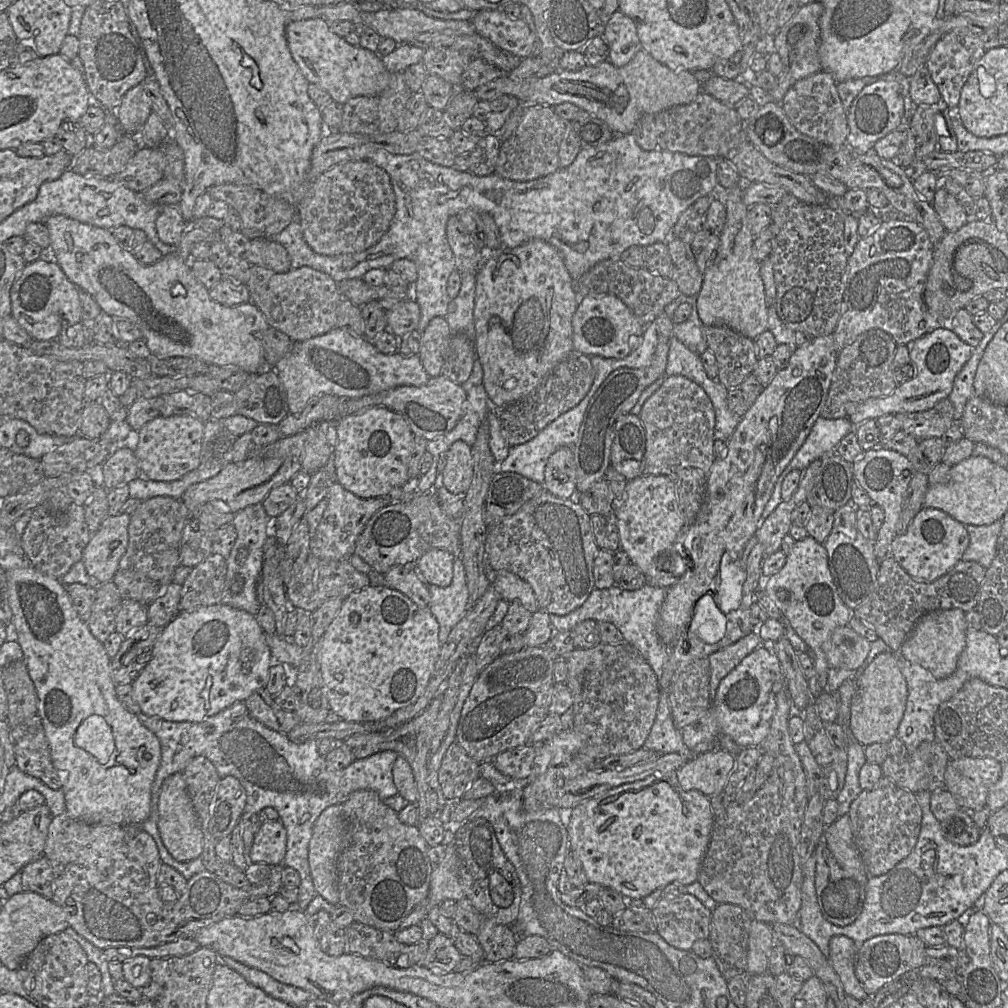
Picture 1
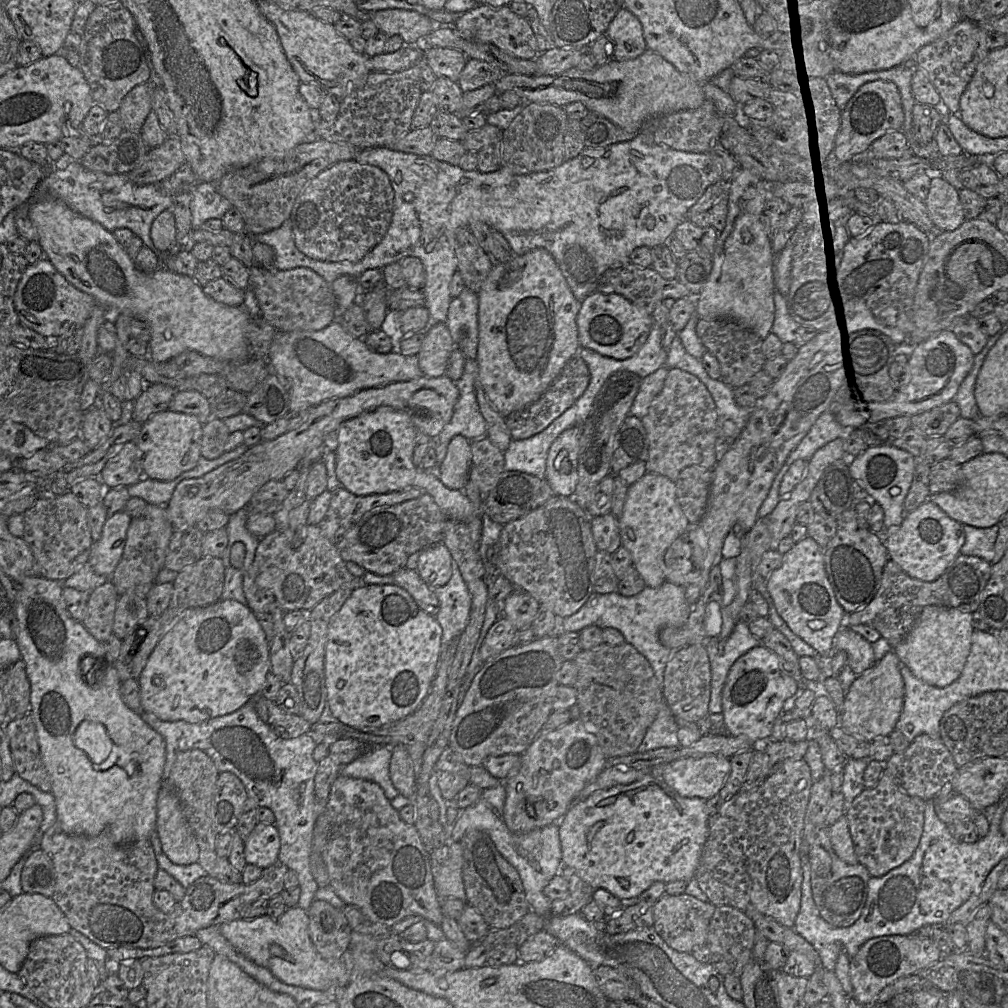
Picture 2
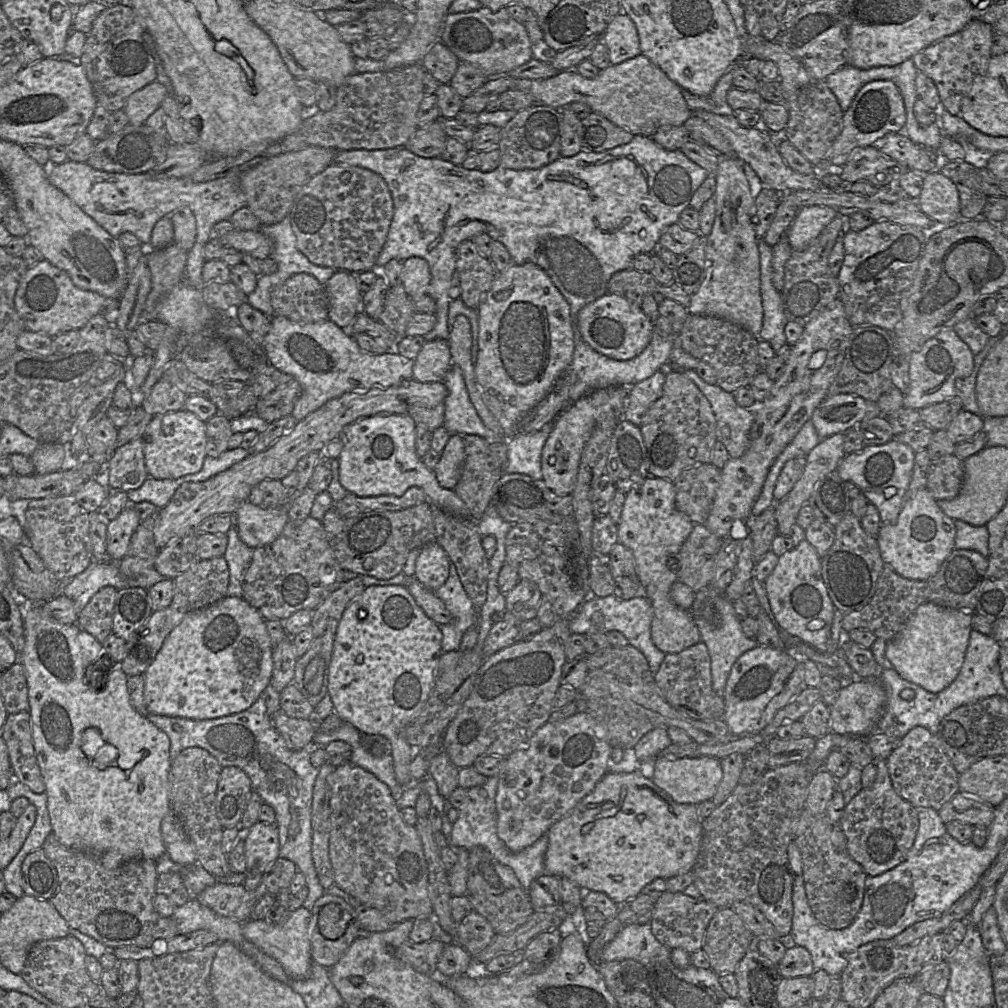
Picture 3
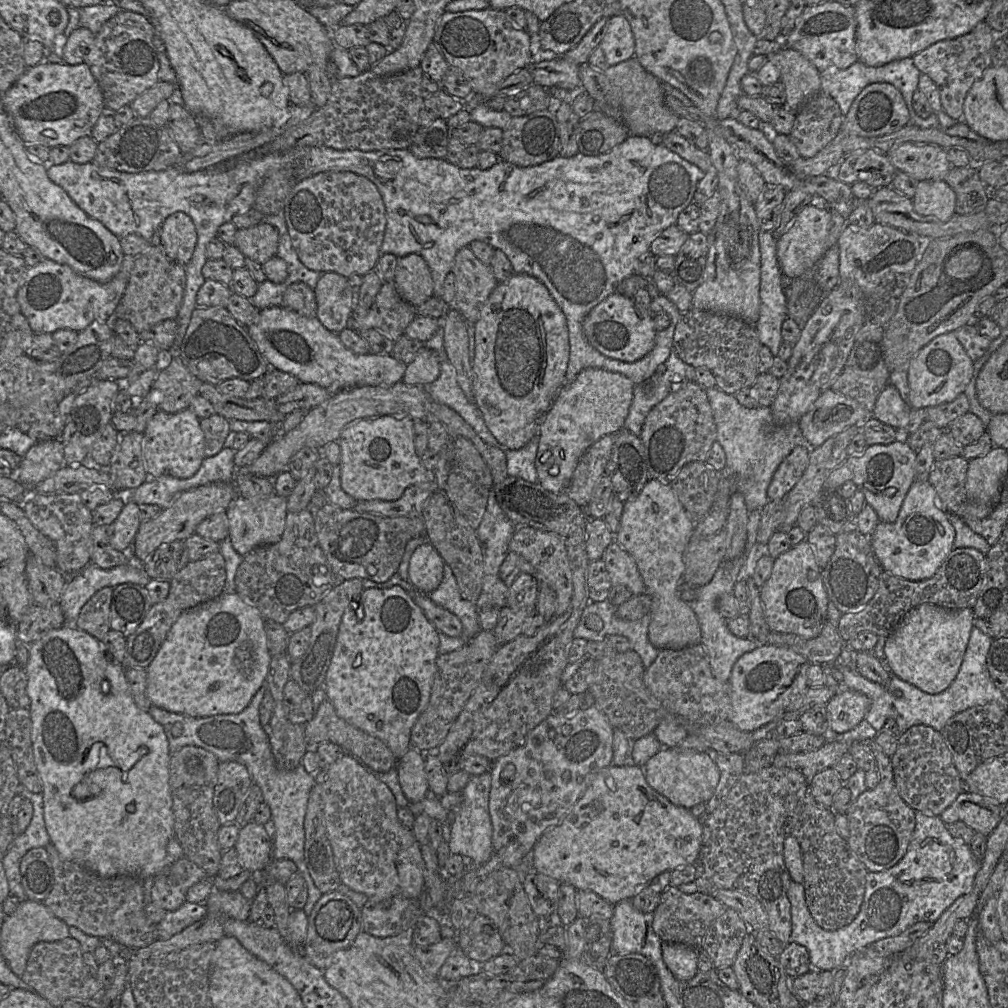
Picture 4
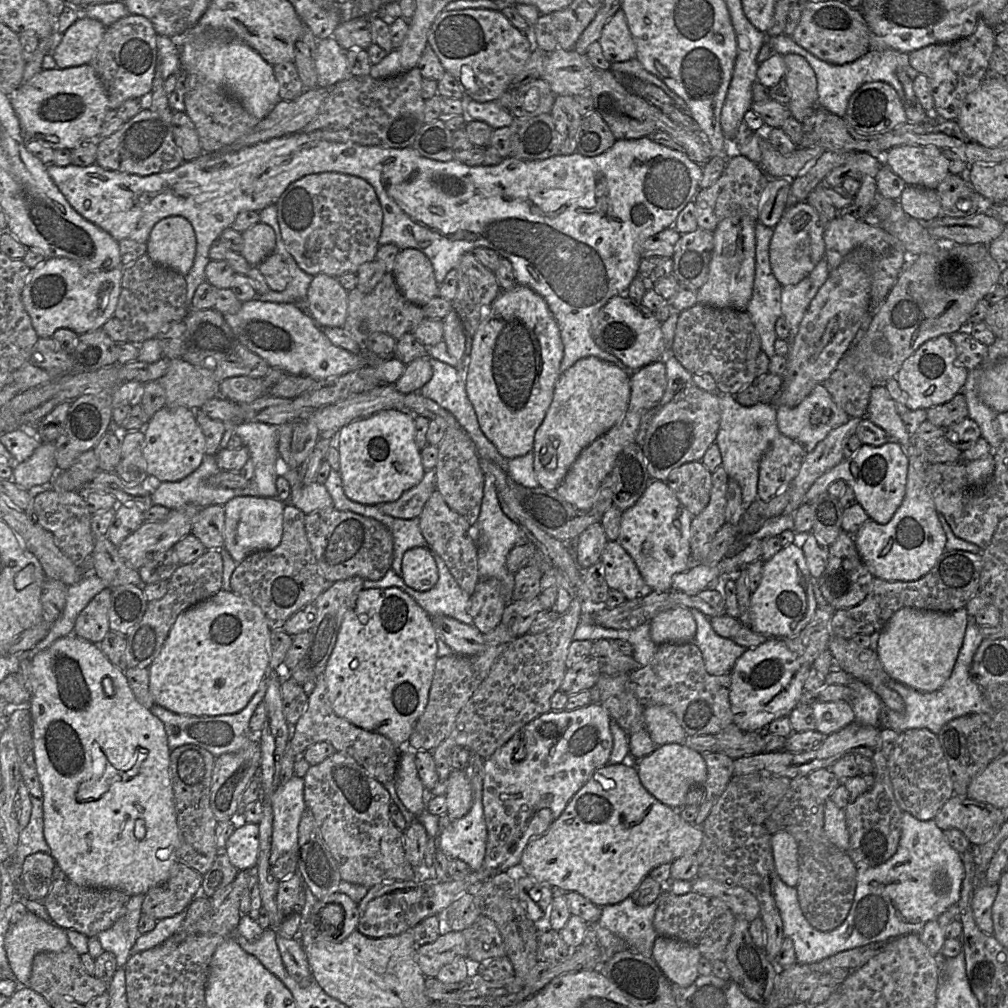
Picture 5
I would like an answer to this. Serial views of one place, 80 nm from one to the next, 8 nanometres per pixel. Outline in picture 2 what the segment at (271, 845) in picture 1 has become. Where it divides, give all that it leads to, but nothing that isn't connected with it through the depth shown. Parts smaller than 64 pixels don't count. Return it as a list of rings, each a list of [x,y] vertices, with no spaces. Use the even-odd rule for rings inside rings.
[[[258,822],[244,844],[248,864],[265,869],[278,860],[280,837],[275,824]]]

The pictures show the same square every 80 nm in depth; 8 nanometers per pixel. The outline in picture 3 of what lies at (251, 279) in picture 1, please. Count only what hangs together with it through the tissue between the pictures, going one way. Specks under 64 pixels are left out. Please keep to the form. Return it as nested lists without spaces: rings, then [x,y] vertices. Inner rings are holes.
[[[294,274],[273,287],[271,304],[275,316],[284,316],[300,324],[328,319],[325,287],[310,274]]]

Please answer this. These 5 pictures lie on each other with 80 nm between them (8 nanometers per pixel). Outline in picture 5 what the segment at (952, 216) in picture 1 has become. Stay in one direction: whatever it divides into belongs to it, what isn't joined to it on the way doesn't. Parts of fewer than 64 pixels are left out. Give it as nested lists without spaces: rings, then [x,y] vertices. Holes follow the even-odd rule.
[[[908,185],[902,191],[899,201],[904,212],[920,222],[942,215],[940,200],[935,189]]]

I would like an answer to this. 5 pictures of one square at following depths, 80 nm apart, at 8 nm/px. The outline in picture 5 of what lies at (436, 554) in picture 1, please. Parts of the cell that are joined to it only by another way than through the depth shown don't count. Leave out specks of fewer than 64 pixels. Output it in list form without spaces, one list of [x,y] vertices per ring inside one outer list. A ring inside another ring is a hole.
[[[414,547],[407,550],[402,559],[403,581],[410,588],[417,591],[432,589],[439,573],[432,552],[425,547]]]

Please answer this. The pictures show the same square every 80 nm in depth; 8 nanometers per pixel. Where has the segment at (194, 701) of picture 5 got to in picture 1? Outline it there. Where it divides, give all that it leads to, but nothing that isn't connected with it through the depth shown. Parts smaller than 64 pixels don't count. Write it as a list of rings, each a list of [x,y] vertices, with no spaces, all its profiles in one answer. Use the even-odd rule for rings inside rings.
[[[222,603],[200,607],[188,612],[180,612],[162,628],[161,633],[154,644],[150,662],[146,665],[136,680],[131,683],[133,699],[139,705],[143,714],[159,717],[171,722],[200,722],[207,717],[219,713],[235,702],[245,702],[255,690],[265,688],[269,677],[269,669],[274,663],[265,636],[266,634],[257,622],[255,615]]]

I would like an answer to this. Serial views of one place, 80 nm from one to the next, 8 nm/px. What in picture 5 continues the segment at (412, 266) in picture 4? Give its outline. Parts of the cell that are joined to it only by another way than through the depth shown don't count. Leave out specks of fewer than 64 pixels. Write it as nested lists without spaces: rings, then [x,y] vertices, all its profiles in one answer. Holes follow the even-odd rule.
[[[407,248],[398,253],[393,275],[402,295],[411,303],[423,307],[438,296],[430,260],[417,249]]]

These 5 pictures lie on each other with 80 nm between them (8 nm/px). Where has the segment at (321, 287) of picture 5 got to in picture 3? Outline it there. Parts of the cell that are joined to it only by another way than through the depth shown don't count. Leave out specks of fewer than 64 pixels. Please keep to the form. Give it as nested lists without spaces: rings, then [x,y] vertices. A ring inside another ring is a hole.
[[[336,271],[324,287],[328,299],[328,320],[340,328],[349,327],[361,307],[363,294],[357,287],[355,273]]]

